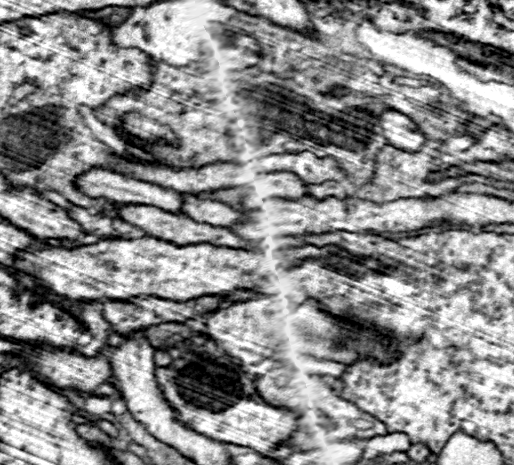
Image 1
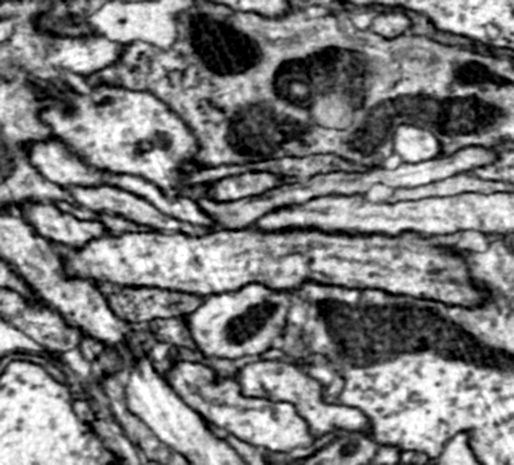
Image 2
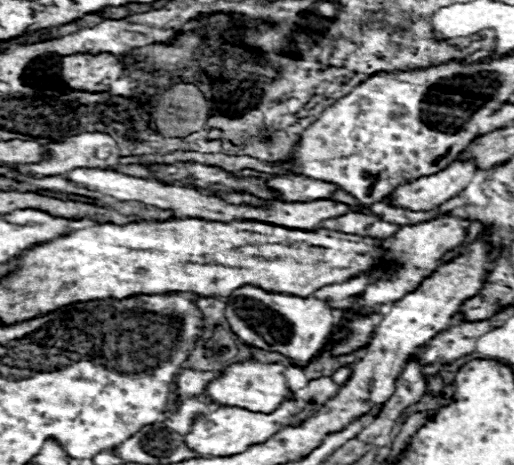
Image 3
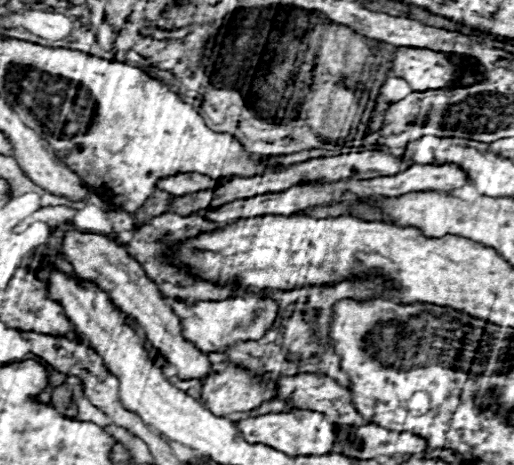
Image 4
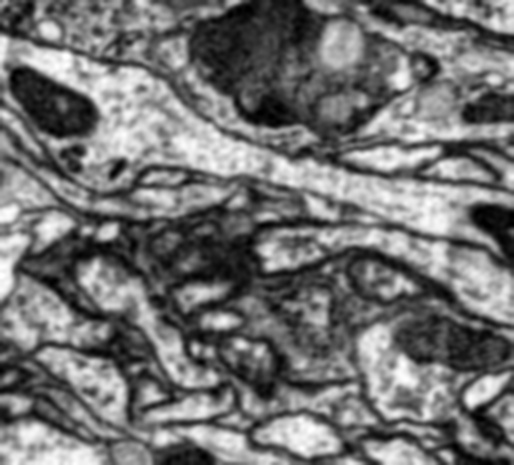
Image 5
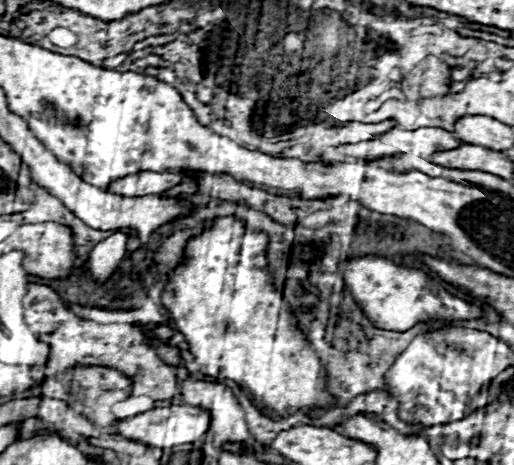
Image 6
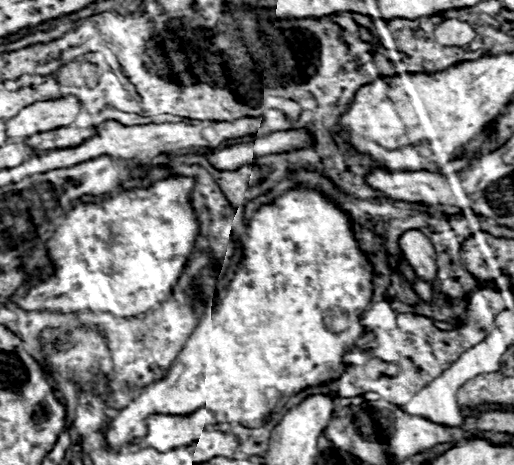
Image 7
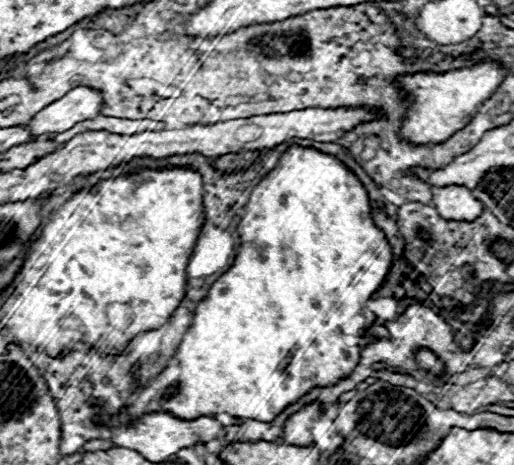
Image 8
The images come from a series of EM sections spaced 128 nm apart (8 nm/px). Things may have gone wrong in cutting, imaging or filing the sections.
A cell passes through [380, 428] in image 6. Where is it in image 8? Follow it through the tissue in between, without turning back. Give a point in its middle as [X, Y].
[308, 261]

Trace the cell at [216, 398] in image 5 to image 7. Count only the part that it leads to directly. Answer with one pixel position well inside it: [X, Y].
[375, 428]

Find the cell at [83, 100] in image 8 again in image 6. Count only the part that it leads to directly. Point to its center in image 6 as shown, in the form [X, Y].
[496, 136]

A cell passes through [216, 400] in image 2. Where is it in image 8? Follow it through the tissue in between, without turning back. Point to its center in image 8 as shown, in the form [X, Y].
[158, 436]

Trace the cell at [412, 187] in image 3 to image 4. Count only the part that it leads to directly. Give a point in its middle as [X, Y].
[37, 159]

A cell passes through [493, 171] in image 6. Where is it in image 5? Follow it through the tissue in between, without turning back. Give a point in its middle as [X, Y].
[450, 169]

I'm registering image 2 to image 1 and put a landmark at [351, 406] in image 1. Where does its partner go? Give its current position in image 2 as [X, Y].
[353, 412]

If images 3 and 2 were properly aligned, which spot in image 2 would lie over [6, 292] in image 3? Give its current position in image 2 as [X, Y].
[507, 292]

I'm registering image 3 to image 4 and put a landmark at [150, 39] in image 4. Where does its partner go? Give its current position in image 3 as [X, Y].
[363, 39]

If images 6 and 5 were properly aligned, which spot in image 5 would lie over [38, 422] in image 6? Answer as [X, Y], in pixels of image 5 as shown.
[27, 413]

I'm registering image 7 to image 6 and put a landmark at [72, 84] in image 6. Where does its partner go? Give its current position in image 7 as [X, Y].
[449, 86]

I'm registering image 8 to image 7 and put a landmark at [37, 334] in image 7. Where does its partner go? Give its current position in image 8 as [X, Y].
[34, 345]

